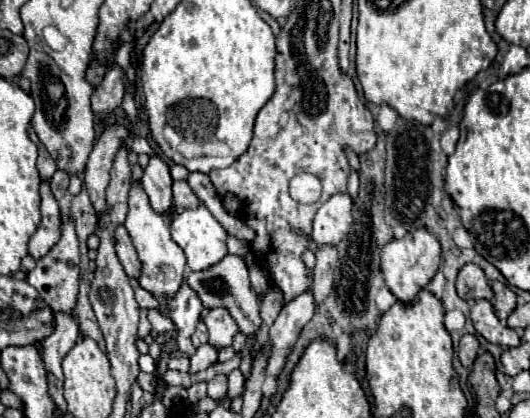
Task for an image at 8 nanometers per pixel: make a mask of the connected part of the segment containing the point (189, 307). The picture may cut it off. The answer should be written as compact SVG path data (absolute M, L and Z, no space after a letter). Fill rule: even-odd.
M183 282L179 292L175 296L167 298L165 304L167 304L169 316L177 328L179 350L191 358L195 354L195 346L191 344L189 338L201 318L203 304L199 304L199 296L195 296L195 292L191 292L191 288L187 288L187 282Z

